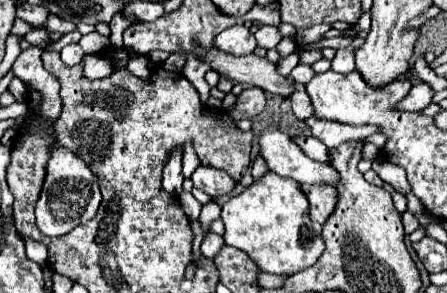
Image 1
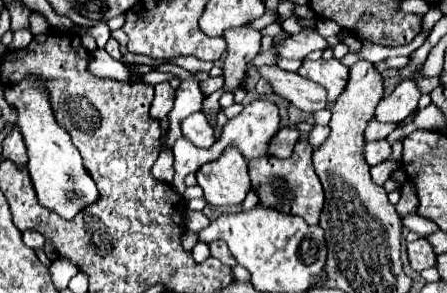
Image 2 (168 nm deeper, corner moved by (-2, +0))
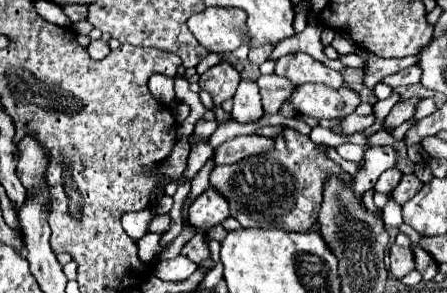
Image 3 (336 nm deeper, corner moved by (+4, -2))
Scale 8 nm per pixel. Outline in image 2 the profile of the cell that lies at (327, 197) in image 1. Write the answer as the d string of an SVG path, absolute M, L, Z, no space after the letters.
M303 137L289 159L261 159L259 163L249 163L249 177L251 177L251 187L259 191L261 203L271 203L271 207L279 207L281 211L301 215L309 225L315 225L319 223L325 195L321 181L315 175L311 153L313 147Z

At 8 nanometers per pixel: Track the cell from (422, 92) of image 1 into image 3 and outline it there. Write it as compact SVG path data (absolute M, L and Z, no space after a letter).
M349 115L345 119L339 119L341 125L339 127L333 127L335 133L339 135L353 135L357 131L365 131L369 125L373 125L373 115L367 115L367 117L361 117L361 115Z

